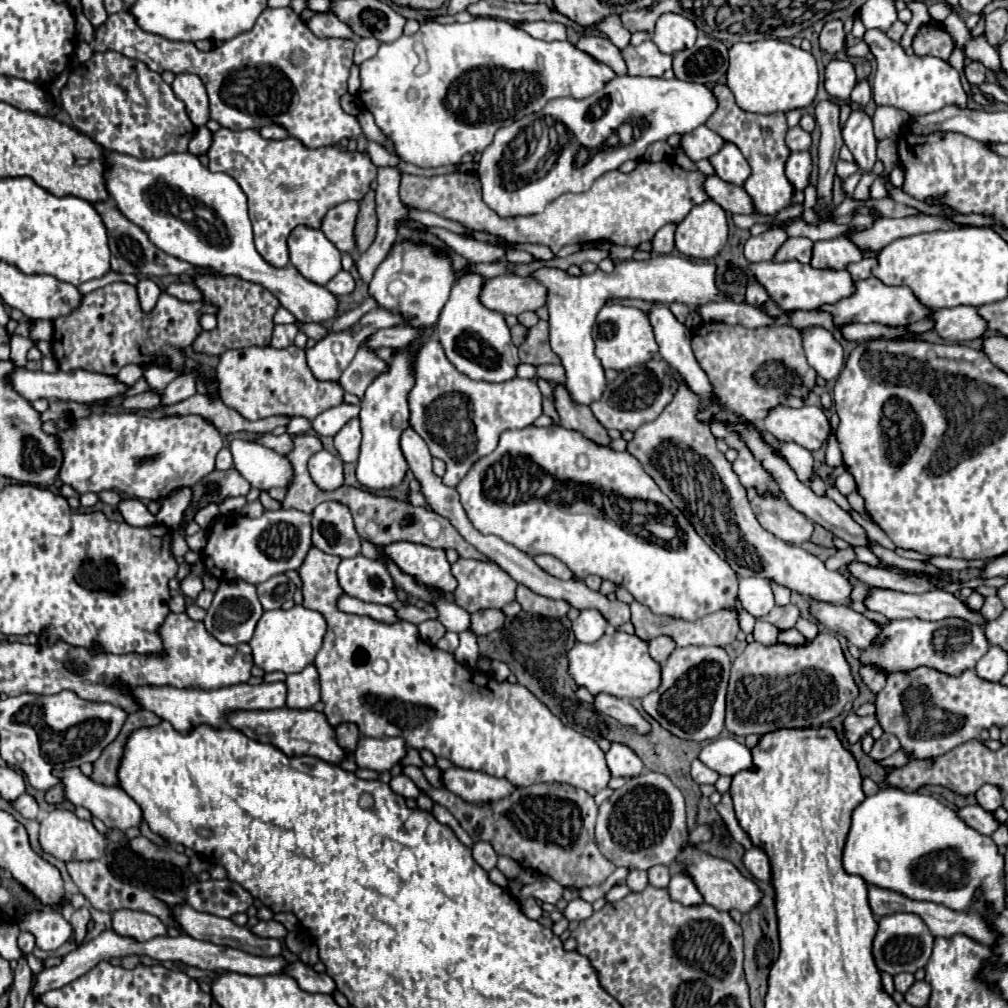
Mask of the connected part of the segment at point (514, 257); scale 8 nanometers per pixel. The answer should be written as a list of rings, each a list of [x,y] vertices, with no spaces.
[[[510,249],[506,253],[506,259],[510,263],[530,263],[530,261],[534,261],[534,257],[528,251],[518,251],[518,249]]]

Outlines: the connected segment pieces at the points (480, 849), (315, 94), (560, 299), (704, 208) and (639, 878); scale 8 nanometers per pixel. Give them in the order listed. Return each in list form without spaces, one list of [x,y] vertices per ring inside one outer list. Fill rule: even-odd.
[[[484,841],[475,842],[472,847],[474,860],[487,872],[496,867],[498,856],[493,847]]]
[[[292,7],[284,9],[264,9],[264,13],[258,17],[256,25],[252,31],[242,33],[230,41],[224,41],[220,47],[204,53],[196,49],[194,43],[184,43],[184,41],[170,41],[166,37],[146,33],[140,29],[136,23],[134,15],[130,11],[120,11],[114,15],[108,15],[108,19],[96,29],[96,39],[94,39],[94,51],[118,51],[124,57],[138,59],[146,63],[152,71],[162,73],[162,71],[172,71],[174,75],[178,73],[194,73],[202,79],[206,85],[208,97],[210,97],[210,117],[218,121],[222,127],[228,127],[232,131],[238,129],[260,129],[264,125],[280,125],[288,131],[288,135],[300,139],[306,147],[322,147],[322,145],[332,145],[338,143],[344,137],[360,137],[362,129],[360,123],[354,115],[348,115],[340,99],[344,93],[348,93],[348,75],[352,67],[352,55],[356,41],[354,39],[320,39],[316,37],[306,23],[292,11]],[[248,101],[256,101],[256,109],[248,109]]]
[[[652,255],[648,261],[618,261],[612,273],[602,273],[600,269],[592,275],[572,277],[560,269],[540,269],[532,277],[548,287],[548,311],[550,311],[550,347],[562,359],[566,369],[566,389],[576,403],[590,405],[600,399],[600,393],[606,387],[604,369],[594,355],[592,327],[596,313],[602,309],[608,297],[620,299],[644,299],[660,303],[684,303],[690,309],[704,305],[708,301],[730,301],[728,293],[718,289],[718,271],[716,265],[704,261],[694,263],[692,259],[680,255]]]
[[[714,201],[696,205],[676,229],[676,249],[688,257],[710,259],[728,241],[726,211]]]
[[[632,869],[630,875],[628,875],[628,879],[626,879],[626,883],[628,883],[628,887],[630,887],[632,891],[640,891],[640,889],[644,889],[644,887],[648,885],[646,871],[642,871],[642,869]]]

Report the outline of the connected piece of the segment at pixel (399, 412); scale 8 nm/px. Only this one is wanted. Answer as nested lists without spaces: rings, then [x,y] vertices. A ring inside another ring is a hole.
[[[418,341],[406,345],[404,349],[396,349],[392,359],[386,361],[388,365],[386,371],[380,373],[364,393],[360,405],[362,447],[360,447],[356,477],[370,491],[398,485],[408,471],[408,465],[400,449],[400,435],[402,431],[408,429],[408,419],[410,419],[408,393],[414,387],[414,365],[416,365],[418,349],[420,349]]]

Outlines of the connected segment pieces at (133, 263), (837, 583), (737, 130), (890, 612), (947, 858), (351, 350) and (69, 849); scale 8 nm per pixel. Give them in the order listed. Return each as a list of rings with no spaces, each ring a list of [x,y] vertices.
[[[104,201],[104,203],[96,203],[98,213],[102,215],[106,229],[108,229],[108,241],[110,241],[110,251],[112,251],[112,269],[118,273],[134,273],[136,277],[144,279],[144,277],[160,277],[160,275],[188,275],[188,277],[196,277],[196,275],[214,275],[214,277],[224,277],[222,273],[208,269],[208,267],[196,267],[190,265],[178,257],[172,257],[168,253],[164,253],[162,249],[158,249],[148,235],[134,225],[132,221],[128,221],[112,201]]]
[[[672,371],[672,375],[680,383],[672,403],[658,415],[658,419],[634,431],[628,451],[644,465],[646,473],[660,485],[660,489],[664,489],[674,505],[682,509],[700,537],[704,537],[704,541],[720,553],[740,577],[766,577],[814,601],[850,605],[854,585],[842,573],[826,569],[818,557],[806,553],[802,547],[780,541],[758,523],[746,497],[746,487],[734,473],[732,463],[722,451],[718,451],[710,427],[696,419],[696,395],[684,385],[678,373]]]
[[[714,85],[712,91],[718,103],[718,109],[708,117],[706,125],[714,129],[718,135],[722,135],[724,141],[734,143],[750,163],[752,175],[744,183],[744,189],[754,199],[756,211],[762,215],[778,213],[780,209],[790,205],[790,197],[792,197],[792,183],[784,173],[786,159],[790,157],[790,149],[786,145],[786,133],[788,133],[786,115],[784,113],[770,113],[770,115],[746,113],[736,105],[732,91],[726,85]]]
[[[870,589],[870,597],[864,601],[866,607],[870,611],[882,613],[888,619],[910,619],[910,617],[920,617],[920,619],[928,619],[928,621],[938,621],[938,619],[946,619],[946,617],[958,617],[958,619],[966,619],[968,623],[974,625],[984,625],[986,619],[982,617],[980,611],[972,611],[968,609],[968,605],[954,597],[948,591],[928,591],[928,593],[920,593],[920,595],[908,595],[908,593],[898,593],[898,591],[888,591],[888,589]]]
[[[880,789],[876,795],[866,797],[866,801],[860,803],[852,813],[852,827],[844,847],[844,869],[848,873],[860,875],[868,885],[892,889],[912,899],[942,903],[956,911],[966,911],[968,907],[972,907],[972,897],[978,887],[982,887],[978,903],[980,911],[984,909],[984,903],[992,903],[996,913],[1004,907],[1004,857],[998,853],[996,843],[990,837],[980,835],[978,831],[968,827],[956,815],[956,811],[942,805],[930,795],[906,793],[900,789]]]
[[[374,309],[374,311],[366,313],[366,315],[364,315],[356,325],[348,327],[346,331],[336,333],[336,331],[330,329],[328,335],[322,337],[322,339],[312,347],[312,349],[306,349],[308,367],[310,367],[312,373],[314,373],[318,379],[322,379],[322,381],[338,381],[340,375],[342,375],[342,371],[350,365],[352,357],[356,355],[358,347],[362,345],[362,341],[364,341],[368,335],[372,335],[376,329],[394,327],[394,325],[400,325],[400,323],[402,323],[402,317],[396,317],[396,315],[392,315],[392,313],[384,311],[384,309]]]
[[[52,809],[40,823],[40,845],[46,853],[62,861],[100,859],[106,849],[106,837],[68,809]]]

